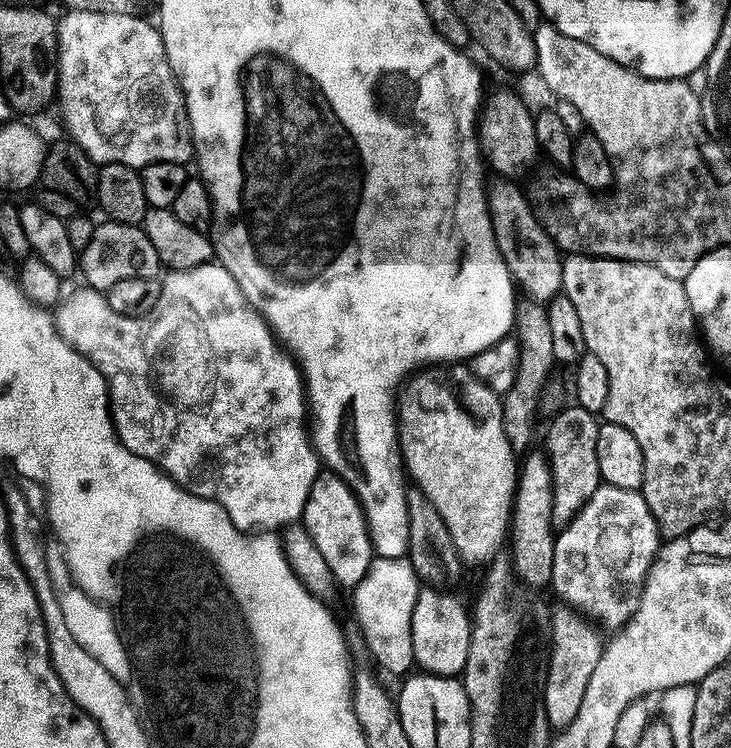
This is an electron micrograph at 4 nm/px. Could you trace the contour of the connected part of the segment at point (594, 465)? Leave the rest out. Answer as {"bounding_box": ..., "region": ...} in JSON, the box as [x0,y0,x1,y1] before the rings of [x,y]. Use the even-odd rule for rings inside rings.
{"bounding_box":[546,406,602,526],"region":[[[579,406],[571,407],[564,409],[561,407],[555,413],[557,416],[553,418],[552,426],[548,430],[546,452],[552,465],[552,493],[554,494],[552,523],[556,526],[570,523],[602,484],[598,470],[600,424],[593,413]]]}

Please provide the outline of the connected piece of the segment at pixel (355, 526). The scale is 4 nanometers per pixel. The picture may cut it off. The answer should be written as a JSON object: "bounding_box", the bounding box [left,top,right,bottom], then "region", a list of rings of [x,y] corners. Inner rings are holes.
{"bounding_box":[302,470,374,590],"region":[[[331,470],[321,471],[310,494],[306,498],[302,526],[310,534],[318,554],[330,566],[330,574],[337,585],[348,590],[355,589],[362,578],[366,578],[368,567],[374,559],[372,538],[368,535],[368,523],[364,520],[364,511],[360,502],[352,493],[346,481]]]}

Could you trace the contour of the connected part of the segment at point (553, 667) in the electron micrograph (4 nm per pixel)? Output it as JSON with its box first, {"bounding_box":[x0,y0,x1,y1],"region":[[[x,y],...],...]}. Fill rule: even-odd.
{"bounding_box":[544,621,596,730],"region":[[[571,621],[551,629],[551,656],[545,680],[544,708],[553,729],[563,730],[570,722],[574,722],[574,714],[578,714],[578,706],[582,706],[582,694],[586,694],[590,674],[594,674],[596,643],[587,635],[588,632],[581,628],[581,624]]]}

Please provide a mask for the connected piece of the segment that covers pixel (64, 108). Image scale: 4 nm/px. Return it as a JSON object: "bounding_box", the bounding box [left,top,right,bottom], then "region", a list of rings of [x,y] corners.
{"bounding_box":[55,8,194,169],"region":[[[80,8],[77,12],[68,12],[58,20],[58,40],[60,51],[56,58],[55,69],[58,73],[58,105],[64,115],[64,124],[68,127],[71,139],[86,153],[96,165],[101,164],[125,164],[134,169],[142,169],[154,162],[178,162],[184,164],[194,156],[194,141],[192,130],[188,127],[188,111],[184,108],[184,94],[180,90],[180,83],[172,72],[168,61],[168,55],[164,49],[164,40],[160,36],[160,29],[155,23],[147,24],[132,12],[87,12]]]}

